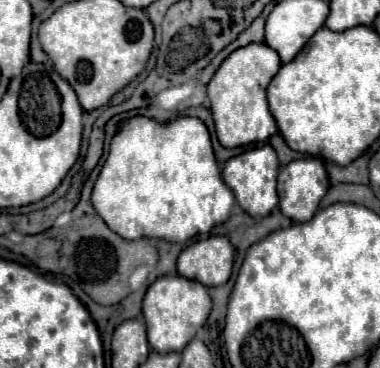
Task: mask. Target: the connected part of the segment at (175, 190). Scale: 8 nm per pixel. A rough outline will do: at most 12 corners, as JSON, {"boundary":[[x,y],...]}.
{"boundary":[[198,117],[118,125],[90,201],[180,243],[236,197]]}

